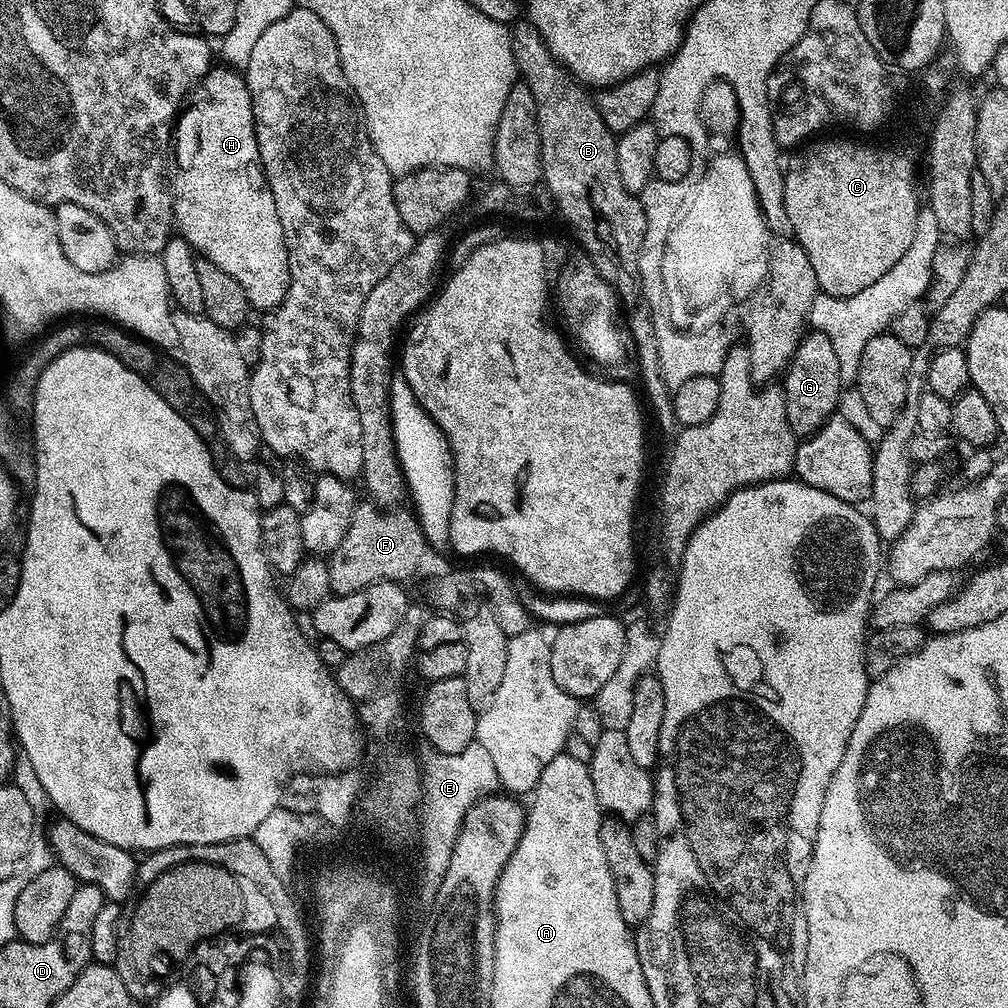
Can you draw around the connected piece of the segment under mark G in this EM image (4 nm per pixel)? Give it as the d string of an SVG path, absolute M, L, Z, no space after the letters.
M812 330L800 339L796 355L782 373L782 387L786 398L786 418L797 437L812 436L837 411L842 385L837 355L826 334Z

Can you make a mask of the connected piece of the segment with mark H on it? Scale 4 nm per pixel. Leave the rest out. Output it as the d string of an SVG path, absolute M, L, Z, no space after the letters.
M214 66L196 85L186 107L176 117L174 167L184 168L180 180L170 180L170 191L180 192L180 204L172 204L172 208L180 208L180 216L174 221L179 235L203 259L226 270L226 274L246 290L253 309L278 307L286 298L290 282L288 247L278 218L278 206L274 206L274 194L270 194L268 179L260 164L250 90L237 69Z

